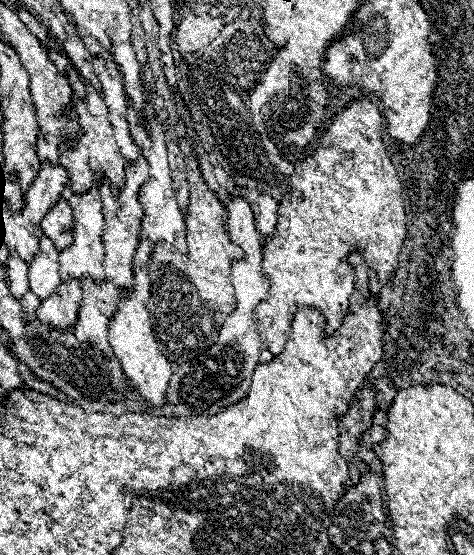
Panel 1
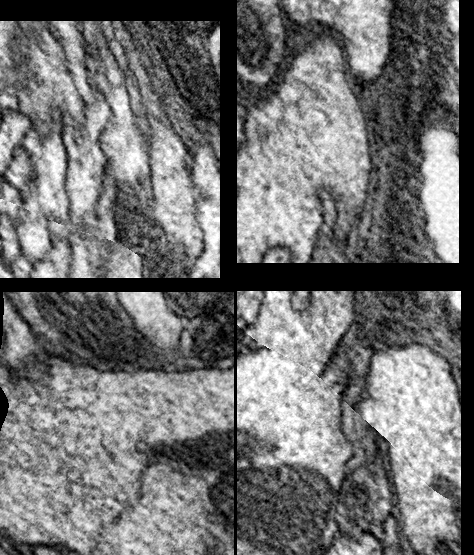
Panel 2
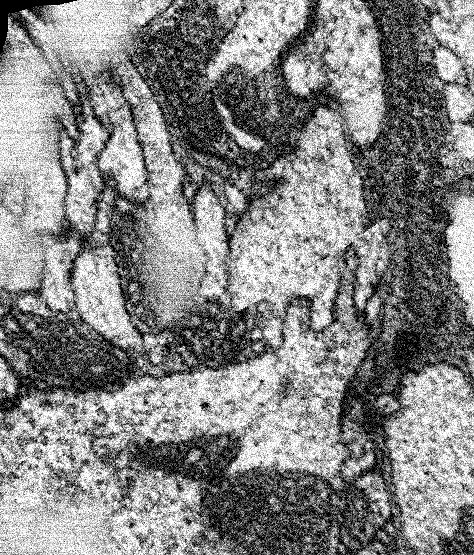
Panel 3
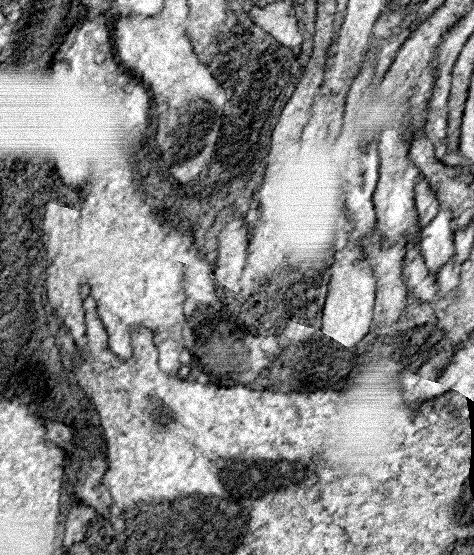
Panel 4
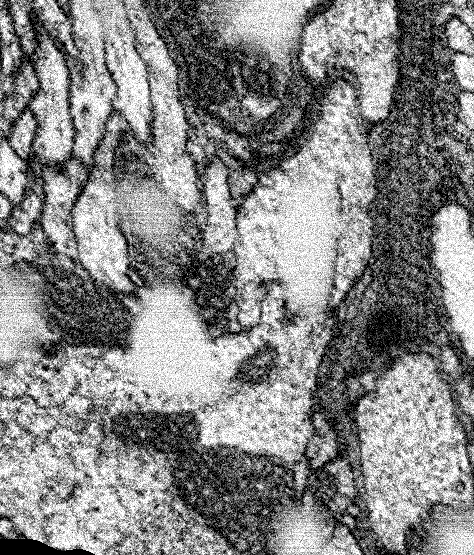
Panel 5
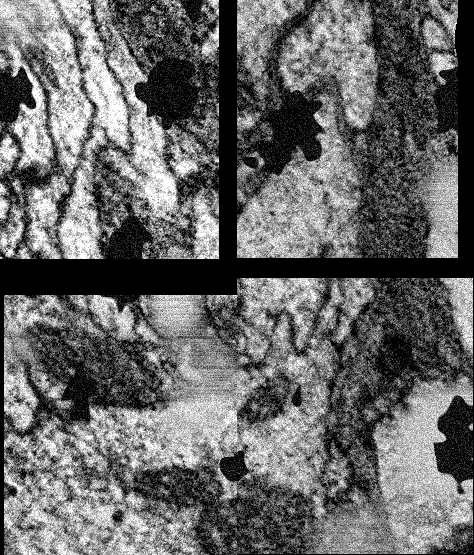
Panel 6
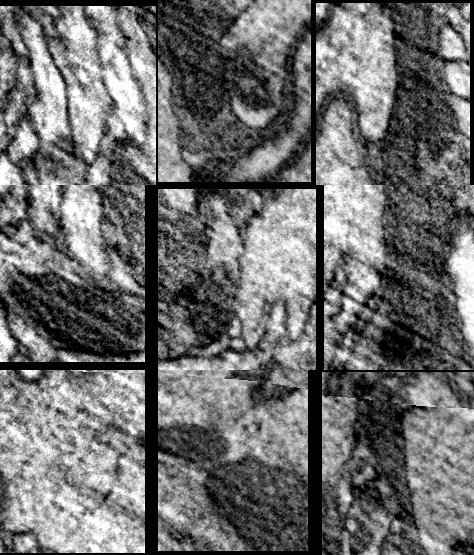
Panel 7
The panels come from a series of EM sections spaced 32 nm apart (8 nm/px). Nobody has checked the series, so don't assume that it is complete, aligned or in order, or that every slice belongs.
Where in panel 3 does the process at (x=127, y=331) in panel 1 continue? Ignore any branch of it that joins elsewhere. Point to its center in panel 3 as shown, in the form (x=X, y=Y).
(x=96, y=278)

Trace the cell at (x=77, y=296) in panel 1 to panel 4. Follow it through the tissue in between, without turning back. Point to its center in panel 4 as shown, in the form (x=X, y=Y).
(x=421, y=284)

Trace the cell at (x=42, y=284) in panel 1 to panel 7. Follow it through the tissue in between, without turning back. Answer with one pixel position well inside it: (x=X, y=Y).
(x=7, y=183)

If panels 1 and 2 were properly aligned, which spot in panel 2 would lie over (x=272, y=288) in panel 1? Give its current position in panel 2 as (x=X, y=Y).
(x=242, y=193)

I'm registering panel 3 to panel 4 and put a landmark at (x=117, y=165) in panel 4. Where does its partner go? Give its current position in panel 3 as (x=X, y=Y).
(x=319, y=133)

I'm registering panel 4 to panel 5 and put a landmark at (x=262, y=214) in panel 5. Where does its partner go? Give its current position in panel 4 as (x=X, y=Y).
(x=156, y=262)

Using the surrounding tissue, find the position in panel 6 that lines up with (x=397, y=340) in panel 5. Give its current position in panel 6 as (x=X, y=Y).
(x=408, y=362)

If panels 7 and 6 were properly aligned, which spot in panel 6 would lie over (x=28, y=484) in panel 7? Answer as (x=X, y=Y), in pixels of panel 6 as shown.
(x=27, y=535)

